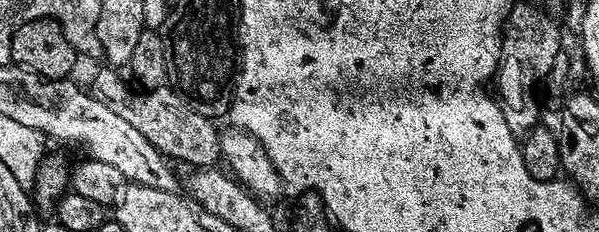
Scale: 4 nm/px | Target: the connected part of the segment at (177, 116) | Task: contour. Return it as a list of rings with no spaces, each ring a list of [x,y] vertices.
[[[102,66],[95,74],[92,93],[96,99],[113,113],[120,114],[134,129],[140,130],[152,146],[171,161],[190,164],[191,169],[209,168],[219,163],[222,155],[220,128],[214,125],[217,123],[211,117],[196,114],[196,110],[192,110],[192,106],[188,106],[188,102],[169,86],[149,90],[130,88],[131,81],[118,72],[121,71],[117,67]]]

